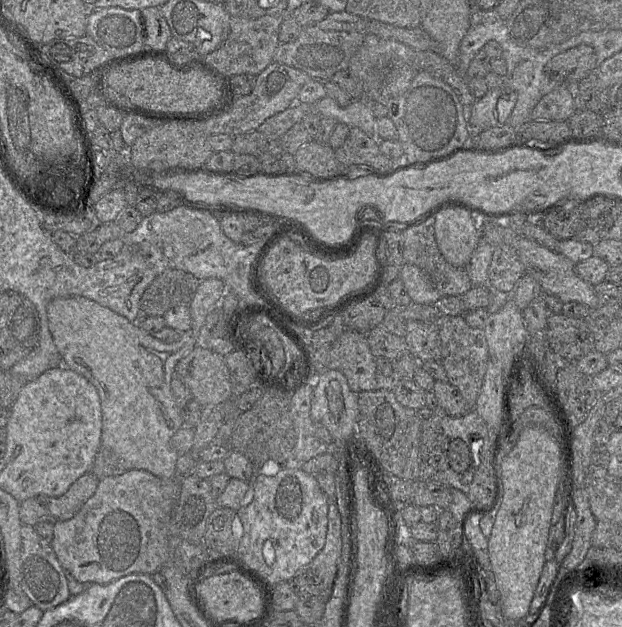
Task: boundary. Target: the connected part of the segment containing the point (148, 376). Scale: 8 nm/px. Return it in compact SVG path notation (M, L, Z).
M221 279L201 280L189 304L190 328L180 332L180 339L170 344L159 341L124 316L86 297L57 297L47 305L49 330L62 356L62 364L84 376L96 387L102 411L101 444L119 457L120 467L124 471L140 469L161 479L182 479L176 473L179 454L171 447L170 439L183 426L183 408L173 398L171 379L176 363L197 345L206 316L219 305L225 293L226 285Z

